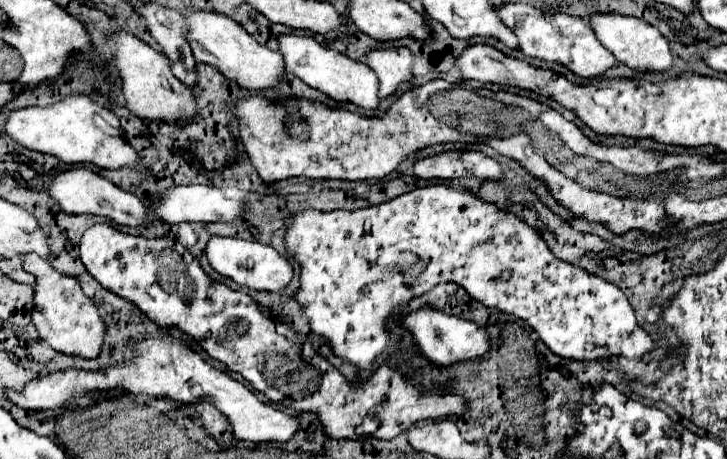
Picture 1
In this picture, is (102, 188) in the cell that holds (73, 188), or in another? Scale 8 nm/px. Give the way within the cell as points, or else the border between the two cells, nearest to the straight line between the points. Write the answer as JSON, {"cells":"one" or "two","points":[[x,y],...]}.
{"cells":"one","points":[[87,188]]}

